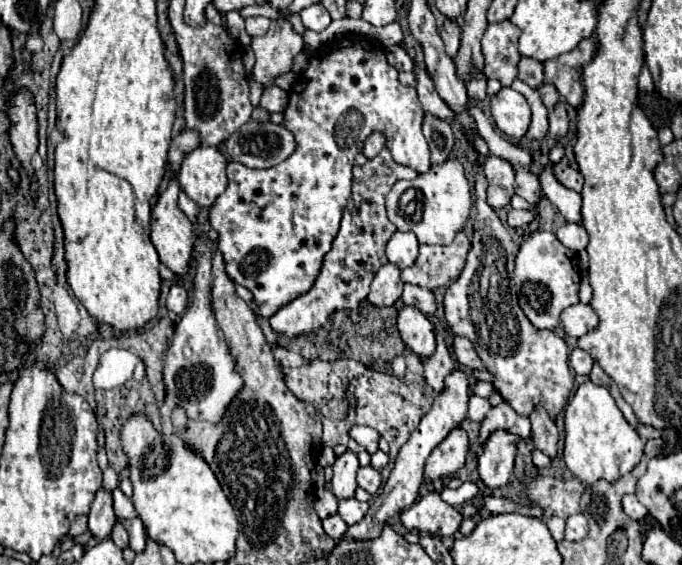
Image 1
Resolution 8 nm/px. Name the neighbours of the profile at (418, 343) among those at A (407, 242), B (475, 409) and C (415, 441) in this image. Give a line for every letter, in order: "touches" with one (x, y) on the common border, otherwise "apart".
A: apart
B: apart
C: apart

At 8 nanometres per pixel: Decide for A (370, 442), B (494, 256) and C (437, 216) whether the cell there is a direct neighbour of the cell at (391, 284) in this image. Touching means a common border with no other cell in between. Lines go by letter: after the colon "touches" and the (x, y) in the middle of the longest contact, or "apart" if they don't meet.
A: apart
B: apart
C: apart

